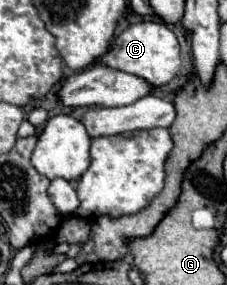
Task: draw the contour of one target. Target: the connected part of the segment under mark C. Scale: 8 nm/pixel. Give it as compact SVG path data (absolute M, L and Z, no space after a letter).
M140 21L124 29L116 39L114 45L94 61L96 65L110 65L112 69L120 69L138 77L144 77L148 85L166 85L170 83L182 69L182 59L180 59L180 43L174 35L172 29L168 29L164 23L156 21Z

